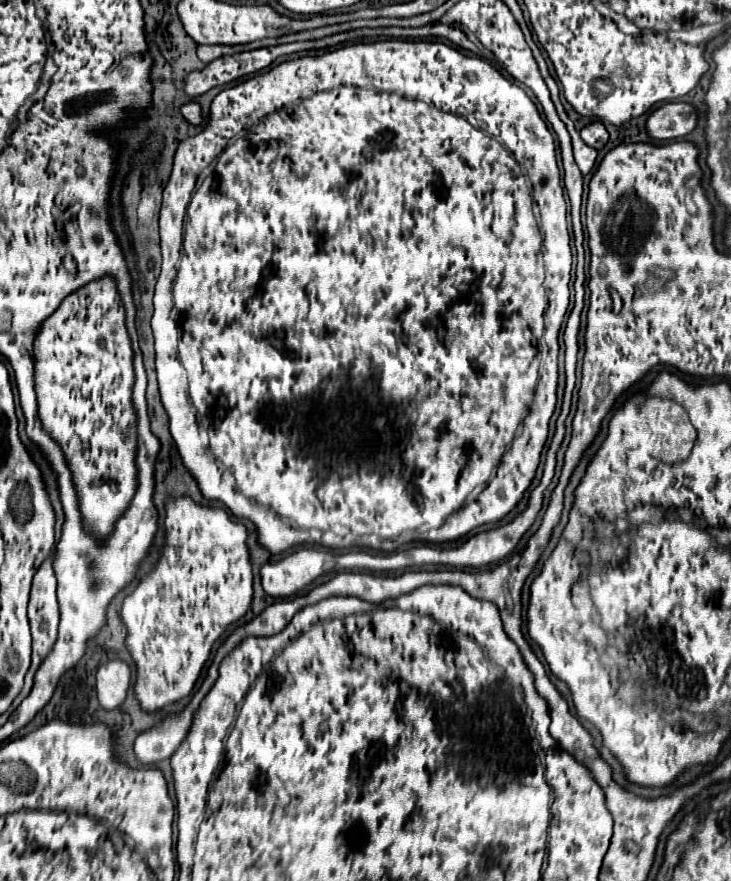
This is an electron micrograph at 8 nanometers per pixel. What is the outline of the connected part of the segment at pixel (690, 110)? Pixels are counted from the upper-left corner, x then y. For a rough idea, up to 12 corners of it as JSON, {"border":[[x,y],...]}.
{"border":[[668,102],[646,120],[654,140],[690,134],[698,114],[684,102]]}

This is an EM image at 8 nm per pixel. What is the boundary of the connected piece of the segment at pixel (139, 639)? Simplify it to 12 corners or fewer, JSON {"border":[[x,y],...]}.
{"border":[[166,500],[122,602],[144,712],[186,698],[252,602],[248,530]]}

